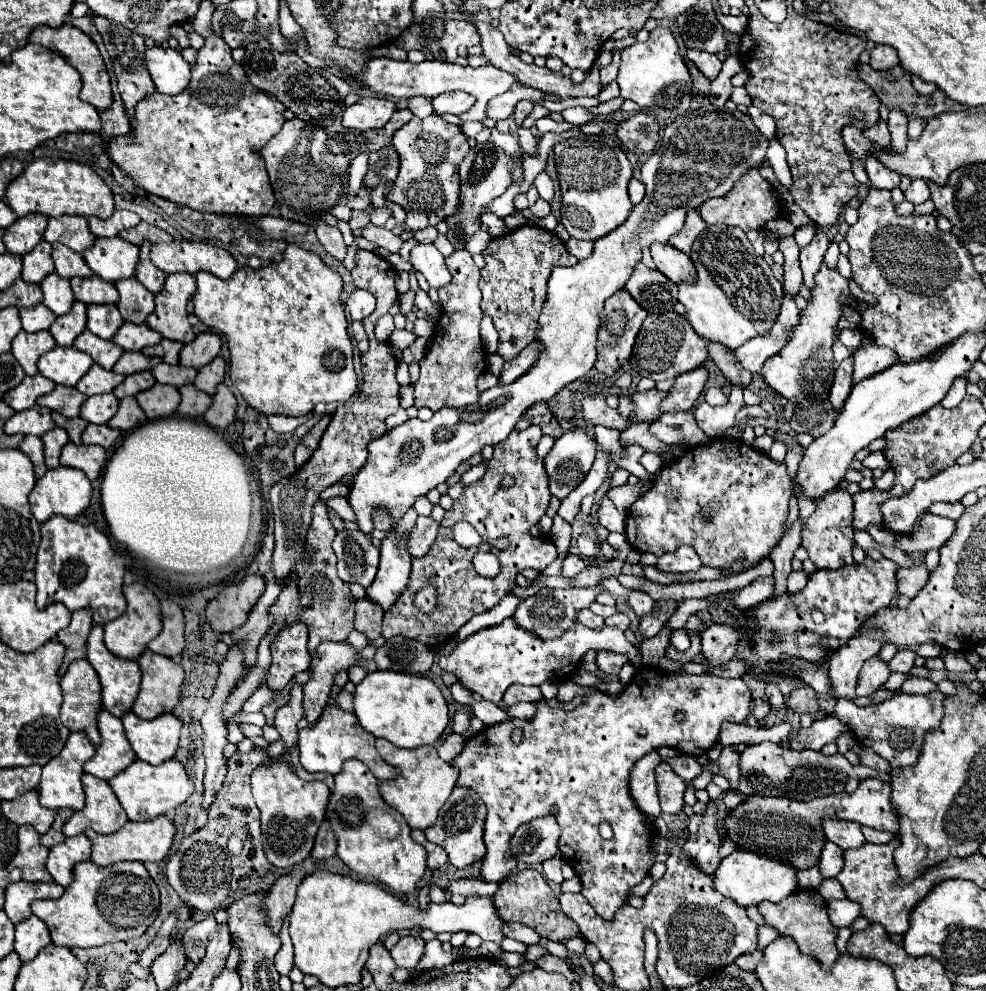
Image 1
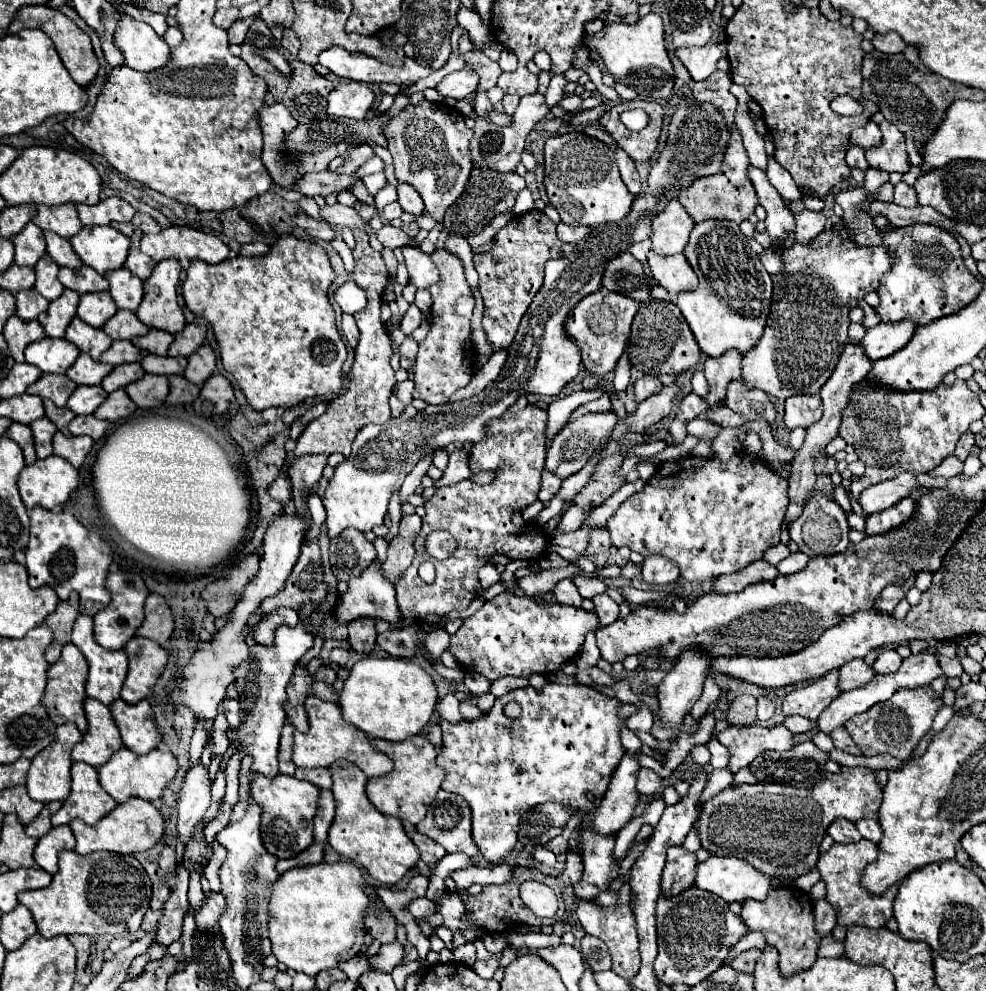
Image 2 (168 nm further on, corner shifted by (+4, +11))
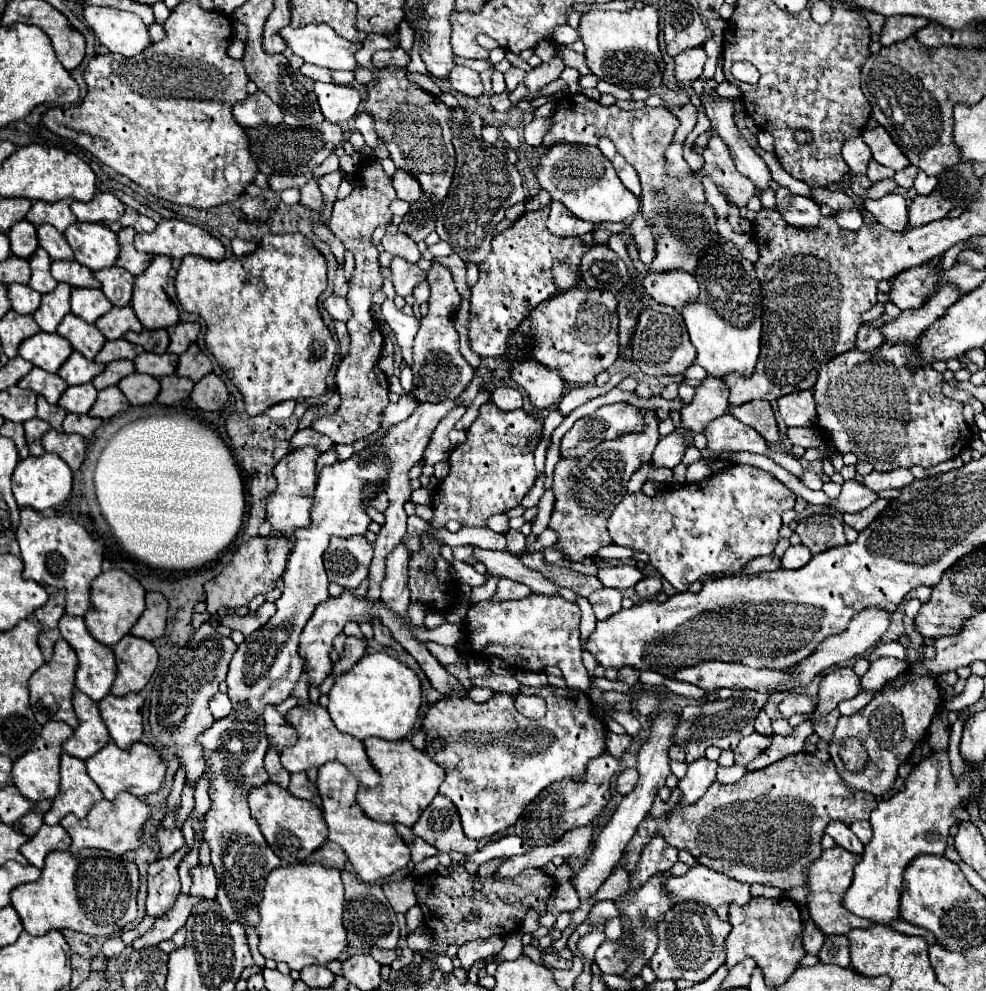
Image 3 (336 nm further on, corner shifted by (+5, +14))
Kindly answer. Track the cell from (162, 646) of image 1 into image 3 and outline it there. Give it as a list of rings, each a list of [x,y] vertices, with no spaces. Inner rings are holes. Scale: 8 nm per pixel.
[[[148,592],[146,610],[134,624],[132,634],[144,640],[160,638],[166,628],[166,612],[168,612],[168,600],[160,592]]]

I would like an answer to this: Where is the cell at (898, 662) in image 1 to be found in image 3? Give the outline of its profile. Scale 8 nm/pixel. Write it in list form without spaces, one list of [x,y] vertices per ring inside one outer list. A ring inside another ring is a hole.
[[[878,658],[870,664],[870,670],[862,676],[862,680],[860,680],[862,690],[878,690],[894,676],[900,676],[902,672],[906,672],[906,668],[908,668],[908,662],[904,662],[904,660]]]

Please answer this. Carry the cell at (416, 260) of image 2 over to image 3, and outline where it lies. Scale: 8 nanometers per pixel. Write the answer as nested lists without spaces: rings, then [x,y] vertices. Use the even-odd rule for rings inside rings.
[[[394,258],[390,262],[390,270],[392,270],[392,282],[396,294],[400,296],[410,296],[414,288],[426,280],[426,272],[418,264],[406,262],[404,258]]]

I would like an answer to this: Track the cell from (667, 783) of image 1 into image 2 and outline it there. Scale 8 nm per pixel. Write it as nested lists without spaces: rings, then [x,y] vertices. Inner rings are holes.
[[[639,769],[639,775],[637,775],[637,789],[641,795],[657,795],[659,789],[661,789],[661,777],[651,771],[651,769]]]

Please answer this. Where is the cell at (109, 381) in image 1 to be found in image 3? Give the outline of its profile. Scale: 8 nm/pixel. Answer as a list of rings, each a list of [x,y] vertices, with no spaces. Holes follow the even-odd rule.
[[[72,352],[70,358],[62,364],[62,368],[58,370],[58,374],[68,382],[68,384],[86,384],[92,382],[98,374],[102,374],[106,366],[92,362],[88,358],[84,358],[78,352]]]

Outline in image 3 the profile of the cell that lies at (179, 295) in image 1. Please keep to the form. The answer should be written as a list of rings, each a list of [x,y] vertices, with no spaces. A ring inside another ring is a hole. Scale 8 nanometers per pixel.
[[[154,256],[150,266],[136,276],[132,308],[144,328],[170,328],[180,322],[178,308],[164,292],[172,270],[172,258]]]

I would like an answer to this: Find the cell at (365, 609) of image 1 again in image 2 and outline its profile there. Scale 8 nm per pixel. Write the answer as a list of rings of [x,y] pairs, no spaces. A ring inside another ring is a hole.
[[[371,619],[351,621],[349,625],[349,645],[359,655],[369,655],[375,647],[375,623]]]

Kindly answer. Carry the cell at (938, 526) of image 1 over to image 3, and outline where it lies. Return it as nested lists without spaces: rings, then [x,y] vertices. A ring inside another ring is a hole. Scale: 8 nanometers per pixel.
[[[880,498],[880,500],[876,500],[872,506],[868,506],[866,510],[862,510],[862,512],[856,512],[856,514],[844,514],[844,522],[848,524],[848,526],[852,526],[854,530],[858,530],[858,532],[862,532],[886,506],[890,504],[890,500],[886,500],[886,498]]]

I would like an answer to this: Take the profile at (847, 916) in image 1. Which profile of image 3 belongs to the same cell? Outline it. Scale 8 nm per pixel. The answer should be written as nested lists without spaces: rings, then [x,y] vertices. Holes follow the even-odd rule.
[[[806,922],[806,928],[804,928],[804,948],[806,948],[806,952],[810,952],[810,954],[818,954],[818,950],[822,948],[822,944],[824,944],[824,940],[826,940],[826,934],[822,934],[822,930],[818,930],[816,926],[814,926],[814,922]]]

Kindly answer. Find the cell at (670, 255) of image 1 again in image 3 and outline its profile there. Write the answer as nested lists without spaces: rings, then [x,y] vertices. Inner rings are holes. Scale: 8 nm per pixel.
[[[670,270],[670,274],[648,274],[644,278],[644,288],[656,302],[674,306],[676,310],[680,310],[686,302],[692,302],[694,298],[698,298],[698,282],[694,274],[686,274],[684,270]]]

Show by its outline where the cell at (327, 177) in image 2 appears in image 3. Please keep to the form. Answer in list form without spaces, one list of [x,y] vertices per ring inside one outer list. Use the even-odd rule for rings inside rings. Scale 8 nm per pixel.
[[[272,176],[270,188],[276,192],[282,192],[286,188],[302,188],[308,182],[306,176]]]

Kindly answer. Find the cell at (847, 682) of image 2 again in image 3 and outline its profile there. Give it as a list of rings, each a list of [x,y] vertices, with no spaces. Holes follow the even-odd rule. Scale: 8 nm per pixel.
[[[842,666],[842,668],[828,672],[824,676],[824,680],[820,682],[818,706],[810,714],[810,720],[818,720],[818,718],[826,716],[828,712],[832,712],[838,706],[838,702],[854,698],[860,692],[858,682],[860,682],[860,676],[848,666]]]

